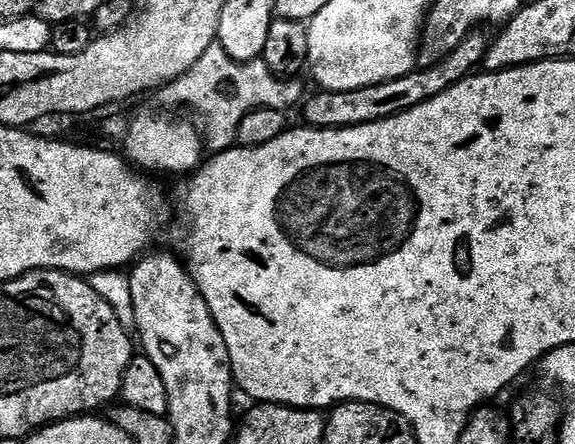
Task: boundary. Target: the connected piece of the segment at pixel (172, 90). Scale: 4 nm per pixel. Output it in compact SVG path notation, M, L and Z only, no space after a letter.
M214 44L195 60L195 64L183 77L164 87L165 102L169 106L186 106L199 123L203 142L210 151L228 150L236 143L239 124L247 112L266 106L276 110L292 111L293 105L306 97L307 89L301 80L277 78L263 60L236 62L227 56L220 44Z

